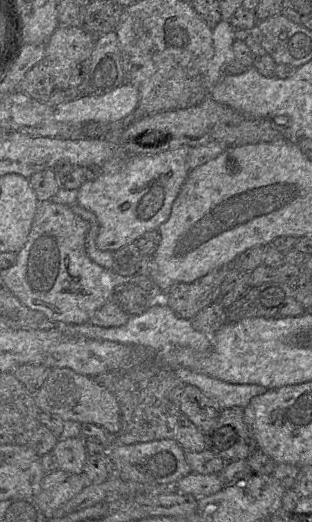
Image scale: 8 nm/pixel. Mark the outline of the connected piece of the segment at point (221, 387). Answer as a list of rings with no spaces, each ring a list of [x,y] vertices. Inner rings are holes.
[[[182,366],[174,368],[174,371],[185,384],[198,387],[204,394],[216,401],[221,408],[236,406],[245,408],[254,396],[268,390],[256,384],[228,383]]]

